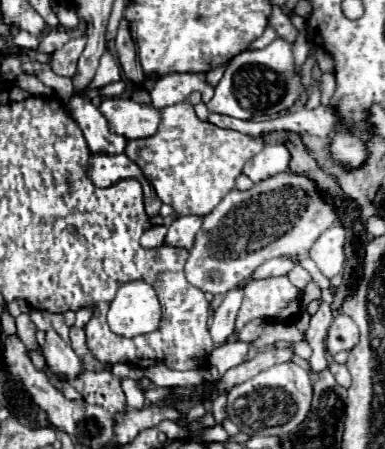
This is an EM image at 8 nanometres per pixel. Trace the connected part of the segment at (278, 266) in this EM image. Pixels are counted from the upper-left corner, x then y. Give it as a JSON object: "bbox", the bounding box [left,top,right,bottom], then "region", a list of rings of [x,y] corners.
{"bbox":[238,257,294,287],"region":[[[278,257],[278,259],[272,259],[272,261],[266,261],[264,265],[260,265],[244,283],[240,283],[238,287],[244,287],[246,283],[250,283],[250,281],[256,281],[256,279],[268,279],[268,277],[278,277],[278,275],[286,275],[290,269],[292,269],[294,265],[292,265],[292,261],[290,259],[282,259],[282,257]]]}

